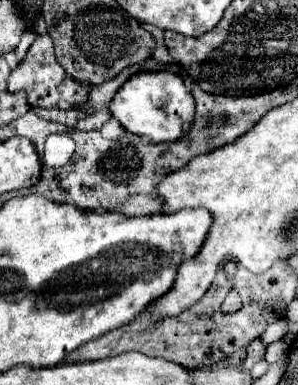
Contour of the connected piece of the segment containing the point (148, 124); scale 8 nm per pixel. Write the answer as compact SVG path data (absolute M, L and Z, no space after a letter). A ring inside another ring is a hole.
M140 71L116 91L110 101L110 113L134 135L148 137L152 143L172 143L190 129L194 121L194 99L180 75L172 71Z

